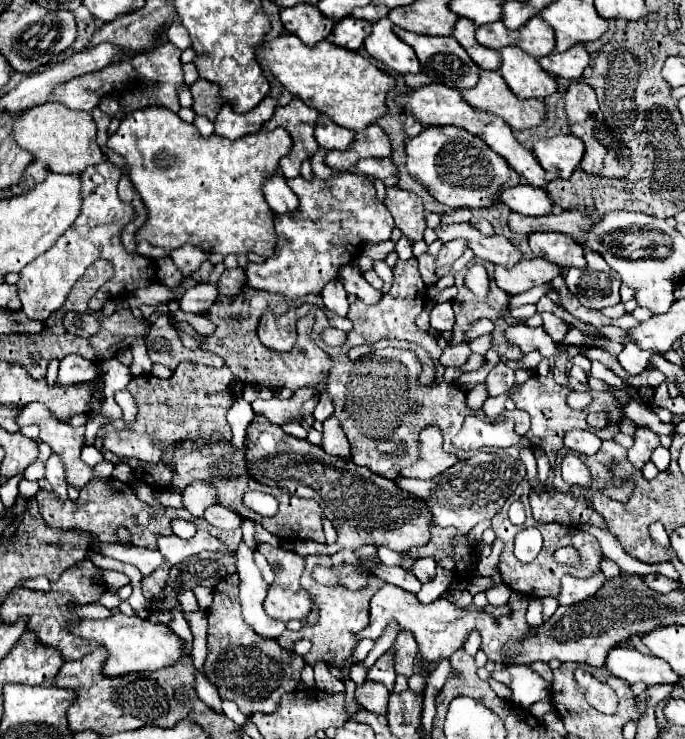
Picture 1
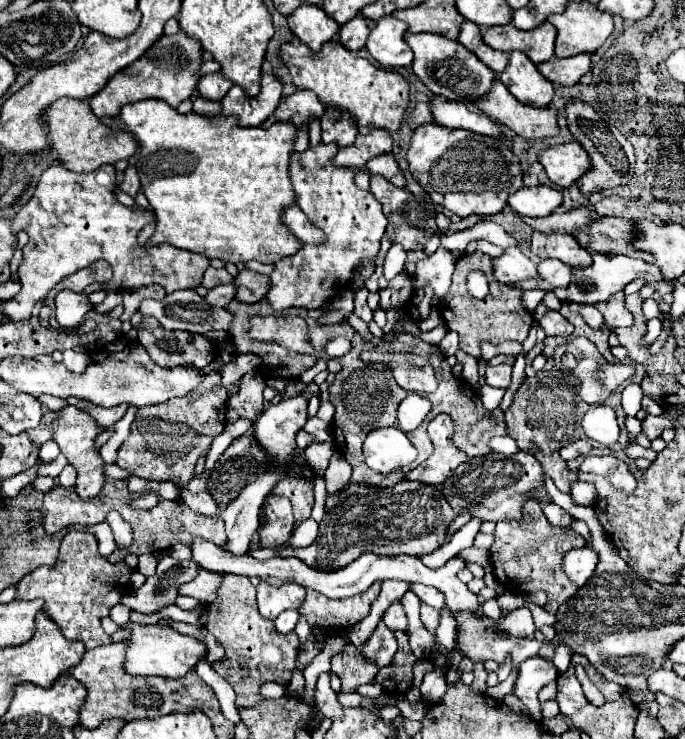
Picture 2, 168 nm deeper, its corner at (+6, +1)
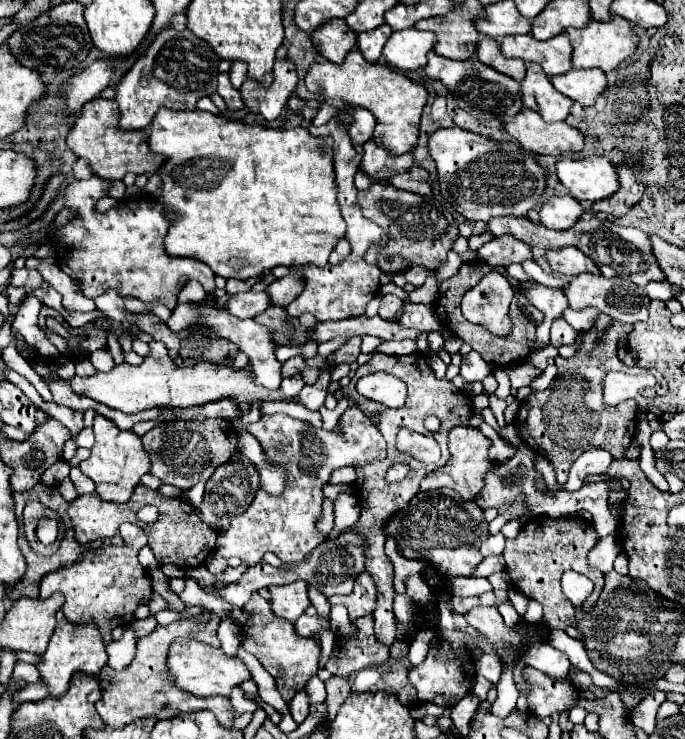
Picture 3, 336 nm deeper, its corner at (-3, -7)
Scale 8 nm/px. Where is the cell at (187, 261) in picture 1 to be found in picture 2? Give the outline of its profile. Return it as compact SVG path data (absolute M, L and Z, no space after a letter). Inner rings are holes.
M58 163L42 173L34 197L16 213L12 222L16 235L24 229L30 239L22 249L24 259L18 267L22 291L12 301L4 303L4 313L10 321L28 321L32 311L42 305L56 283L96 259L106 259L114 269L114 277L106 283L106 291L134 291L158 283L166 293L172 293L176 289L200 285L202 275L210 265L206 255L194 255L192 251L168 244L154 246L150 240L143 246L138 245L138 231L154 217L142 207L126 207L116 199L114 173L112 165L104 165L90 173L74 173Z

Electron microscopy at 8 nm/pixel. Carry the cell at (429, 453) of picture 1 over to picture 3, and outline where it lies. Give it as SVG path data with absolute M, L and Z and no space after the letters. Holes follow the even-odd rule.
M453 427L449 433L449 451L451 451L451 463L447 463L441 469L431 471L423 481L421 481L421 491L427 489L439 489L439 487L449 487L461 493L463 499L475 499L479 491L483 489L485 475L493 471L493 463L489 461L489 447L491 439L487 439L477 427Z

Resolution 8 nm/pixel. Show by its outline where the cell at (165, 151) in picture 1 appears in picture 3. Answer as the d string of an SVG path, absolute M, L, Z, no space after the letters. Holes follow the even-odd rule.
M157 111L153 123L151 123L151 135L149 135L149 147L155 153L167 155L165 165L159 169L159 175L163 179L163 205L175 213L175 219L171 223L171 229L165 237L165 249L173 257L193 257L203 261L211 267L215 275L221 275L225 279L249 279L259 275L261 271L271 271L277 265L287 267L301 267L301 265L327 265L329 253L333 251L335 243L345 235L345 221L339 211L337 203L337 185L335 185L335 171L333 171L333 151L331 151L333 139L329 137L313 137L305 127L295 129L273 129L265 125L251 125L243 121L231 121L221 115L213 115L207 111Z

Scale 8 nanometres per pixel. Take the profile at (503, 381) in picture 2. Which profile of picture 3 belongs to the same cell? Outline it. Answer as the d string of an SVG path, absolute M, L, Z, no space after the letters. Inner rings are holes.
M519 361L519 363L513 363L515 367L507 367L507 375L511 379L511 387L519 389L519 387L525 387L529 385L535 377L539 377L543 371L537 369L535 365L531 365L529 361Z

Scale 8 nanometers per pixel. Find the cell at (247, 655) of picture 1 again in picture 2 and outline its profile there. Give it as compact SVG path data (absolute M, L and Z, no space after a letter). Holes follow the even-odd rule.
M222 575L222 585L212 603L206 605L208 621L206 629L216 637L216 641L224 647L226 655L222 661L216 661L212 669L232 685L238 695L238 707L256 707L260 697L260 687L272 679L288 679L292 677L296 657L298 657L298 637L296 633L278 633L274 631L274 623L264 619L256 607L256 587L248 577Z

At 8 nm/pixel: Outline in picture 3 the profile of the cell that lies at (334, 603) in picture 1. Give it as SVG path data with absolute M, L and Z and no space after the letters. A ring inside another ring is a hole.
M365 571L359 573L355 577L355 591L351 595L335 595L329 599L329 603L343 603L349 611L351 619L359 619L367 613L373 613L375 609L375 599L377 599L377 589L375 583L371 579L371 575L367 575Z

